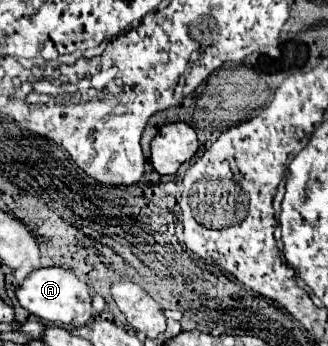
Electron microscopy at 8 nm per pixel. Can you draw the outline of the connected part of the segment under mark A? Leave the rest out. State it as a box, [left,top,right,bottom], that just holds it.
[16,268,94,326]

